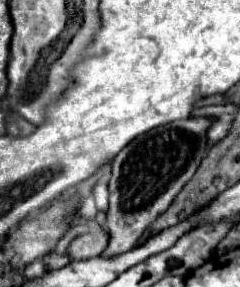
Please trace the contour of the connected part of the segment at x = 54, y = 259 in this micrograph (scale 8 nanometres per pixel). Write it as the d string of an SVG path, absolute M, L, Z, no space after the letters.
M64 252L48 254L48 256L42 260L42 264L44 264L46 270L50 270L50 268L62 268L62 266L66 266L68 262L70 262L70 258L68 258Z

